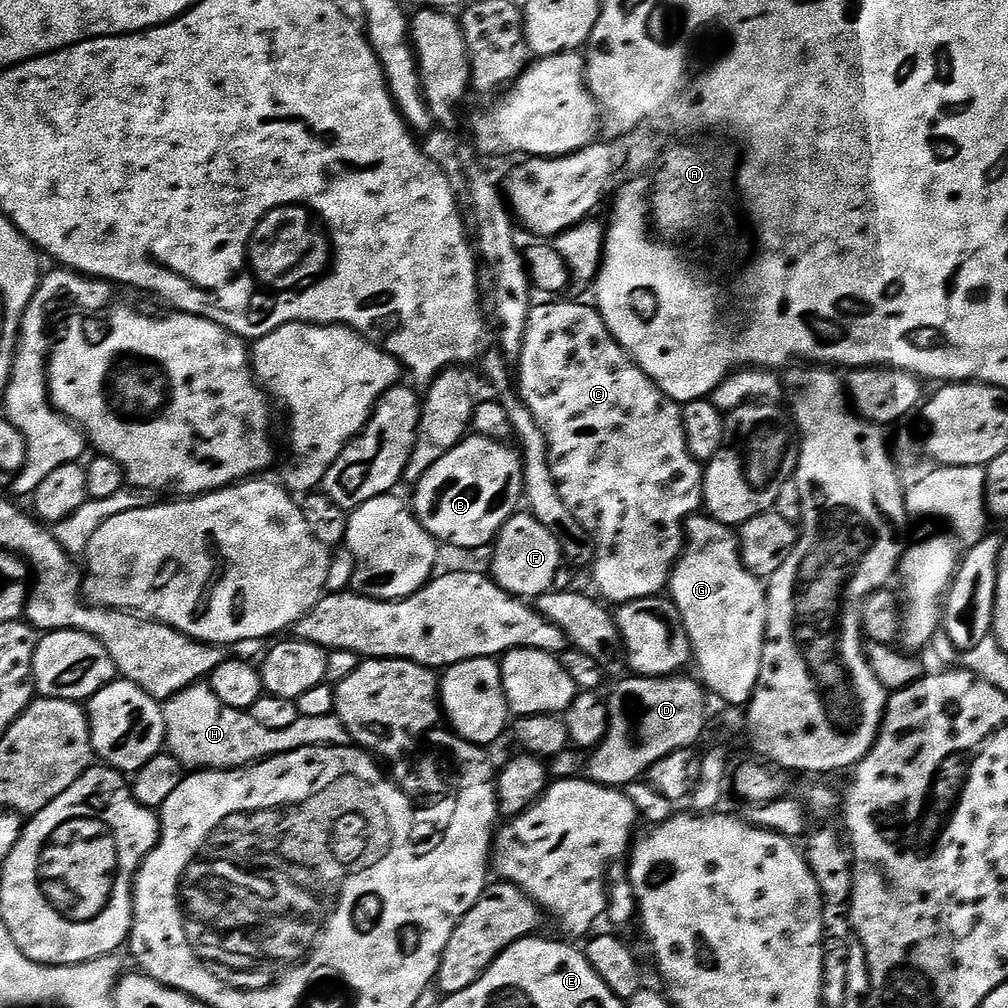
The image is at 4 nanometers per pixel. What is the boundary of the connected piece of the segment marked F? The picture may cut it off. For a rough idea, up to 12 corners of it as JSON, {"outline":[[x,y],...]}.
{"outline":[[531,514],[500,527],[492,579],[517,598],[553,591],[565,563]]}

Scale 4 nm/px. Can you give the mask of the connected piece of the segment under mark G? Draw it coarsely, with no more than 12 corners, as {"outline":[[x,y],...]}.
{"outline":[[689,516],[670,599],[694,668],[752,699],[768,593],[737,533]]}

